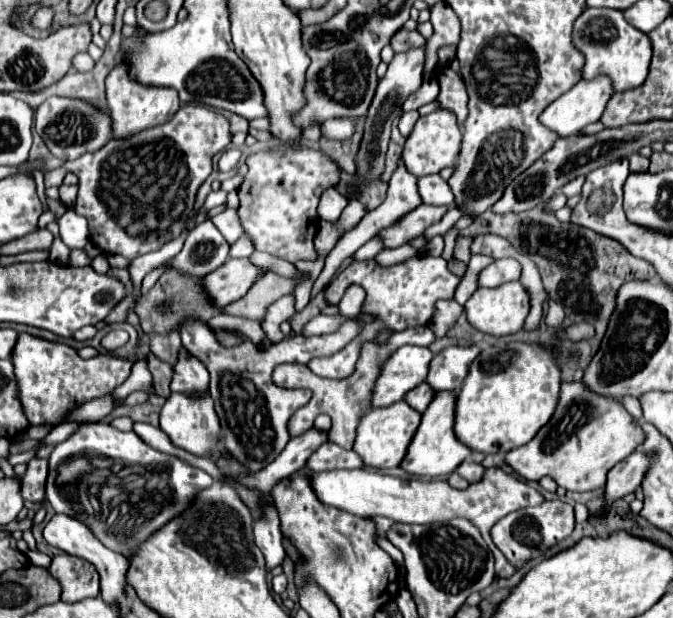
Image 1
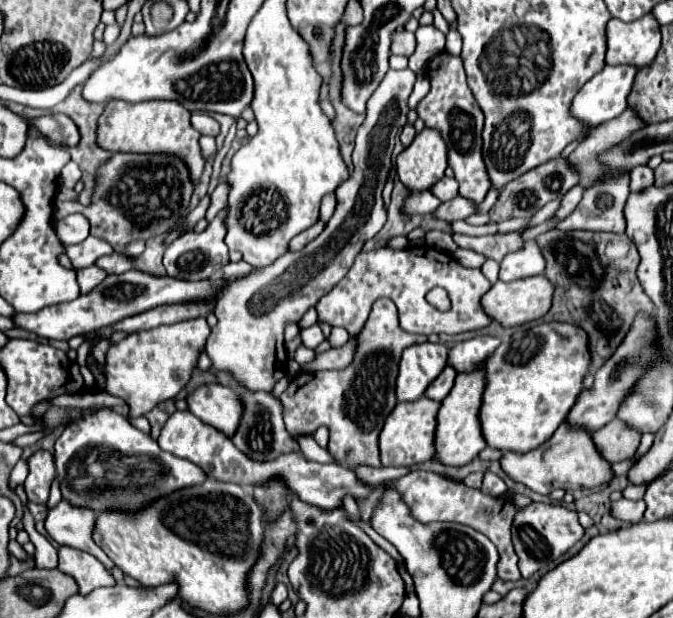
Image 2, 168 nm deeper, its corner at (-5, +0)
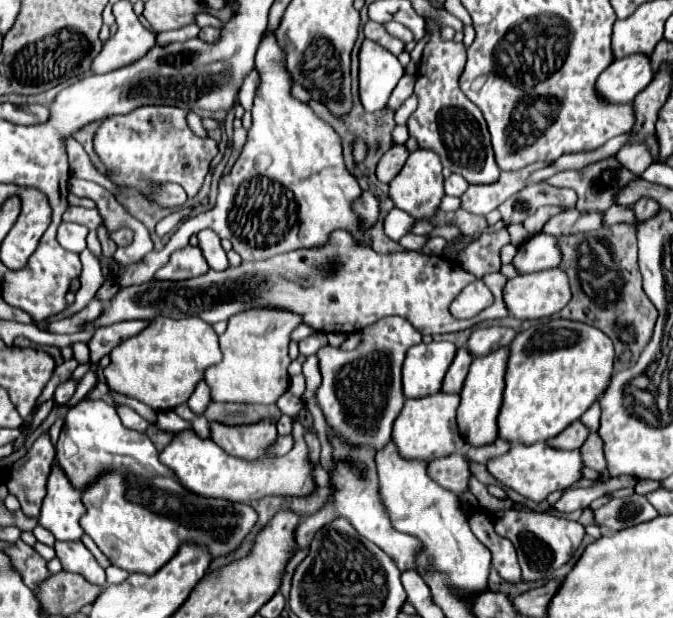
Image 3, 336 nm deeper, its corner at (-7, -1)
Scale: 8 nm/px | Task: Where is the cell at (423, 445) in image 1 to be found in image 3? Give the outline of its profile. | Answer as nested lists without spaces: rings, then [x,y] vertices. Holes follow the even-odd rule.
[[[501,348],[501,350],[495,350],[487,356],[475,358],[471,368],[469,368],[465,386],[459,394],[461,402],[457,408],[457,428],[469,446],[479,448],[479,446],[491,444],[497,438],[497,414],[499,414],[503,388],[505,388],[505,380],[503,380],[505,362],[507,362],[507,348]],[[493,426],[495,426],[495,432],[493,432]]]

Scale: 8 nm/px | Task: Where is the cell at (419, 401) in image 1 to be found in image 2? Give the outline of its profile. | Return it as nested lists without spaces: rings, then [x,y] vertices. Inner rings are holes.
[[[447,365],[441,371],[441,375],[435,379],[435,383],[431,383],[431,387],[427,387],[425,397],[435,399],[435,401],[443,401],[449,395],[449,391],[451,391],[451,387],[455,383],[455,377],[457,377],[457,371],[451,365]]]

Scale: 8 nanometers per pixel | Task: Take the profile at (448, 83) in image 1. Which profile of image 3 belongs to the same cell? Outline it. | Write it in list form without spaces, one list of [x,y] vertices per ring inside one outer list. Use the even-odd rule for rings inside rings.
[[[427,22],[431,30],[431,40],[427,42],[421,66],[415,82],[415,94],[419,98],[419,108],[411,114],[407,126],[409,134],[417,138],[419,148],[433,150],[439,154],[441,164],[453,174],[463,176],[469,184],[493,184],[501,174],[489,140],[489,130],[481,110],[463,96],[459,88],[459,78],[465,68],[465,46],[463,42],[443,42],[439,38],[439,24]]]

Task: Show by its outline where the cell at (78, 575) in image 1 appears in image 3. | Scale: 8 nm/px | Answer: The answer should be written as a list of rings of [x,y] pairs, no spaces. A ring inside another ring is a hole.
[[[55,542],[57,558],[63,564],[65,572],[81,574],[85,580],[91,580],[91,584],[103,588],[105,586],[105,570],[97,564],[93,554],[83,546],[83,542]]]

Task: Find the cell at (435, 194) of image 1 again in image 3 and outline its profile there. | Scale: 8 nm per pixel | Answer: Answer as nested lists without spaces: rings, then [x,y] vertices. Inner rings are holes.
[[[451,174],[447,180],[445,180],[445,194],[449,196],[461,196],[465,190],[467,190],[469,184],[465,184],[465,180],[457,174]]]

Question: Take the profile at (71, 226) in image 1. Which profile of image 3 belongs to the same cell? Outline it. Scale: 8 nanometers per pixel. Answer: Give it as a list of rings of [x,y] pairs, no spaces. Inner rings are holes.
[[[61,222],[59,232],[57,232],[57,242],[69,250],[69,252],[83,252],[85,250],[85,238],[87,238],[87,228],[75,222]]]

